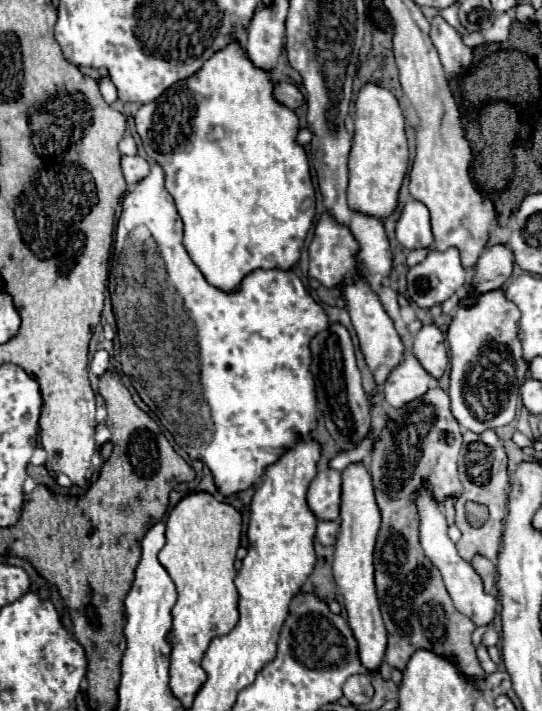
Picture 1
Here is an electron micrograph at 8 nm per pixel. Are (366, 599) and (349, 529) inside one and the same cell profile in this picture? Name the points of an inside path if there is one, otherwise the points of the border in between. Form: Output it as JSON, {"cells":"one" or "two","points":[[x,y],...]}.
{"cells":"one","points":[[347,565]]}

